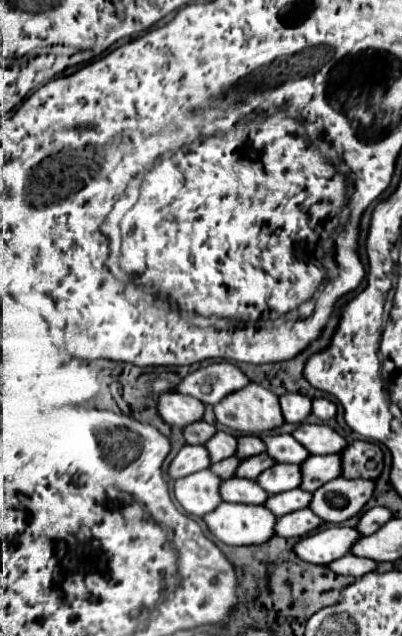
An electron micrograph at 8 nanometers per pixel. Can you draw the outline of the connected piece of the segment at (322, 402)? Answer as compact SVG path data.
M313 399L313 415L317 415L323 421L329 421L337 415L337 405L329 399Z

